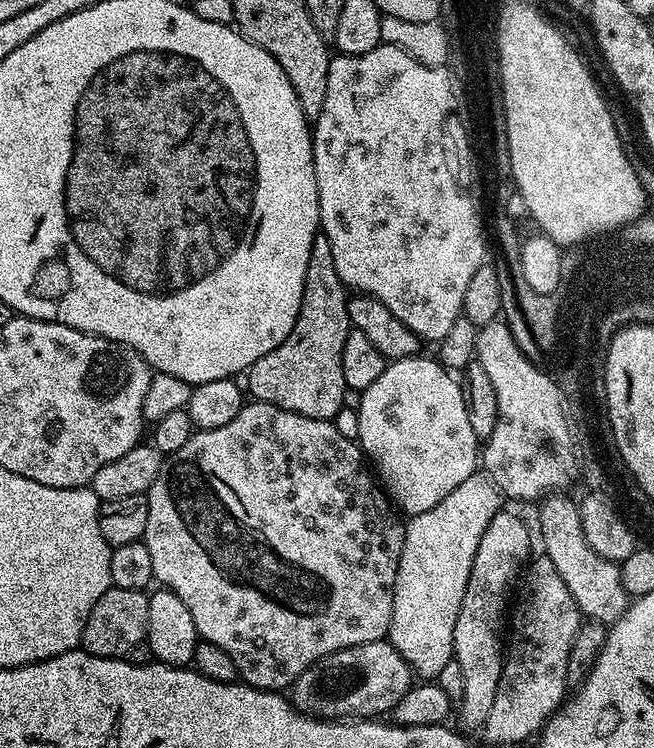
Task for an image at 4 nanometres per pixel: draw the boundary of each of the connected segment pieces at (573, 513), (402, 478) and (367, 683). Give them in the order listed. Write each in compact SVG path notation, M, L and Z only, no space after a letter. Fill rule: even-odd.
M568 494L545 495L539 501L538 507L540 540L544 543L543 555L554 562L555 569L561 574L579 611L592 620L601 620L604 626L611 625L630 603L628 592L622 586L617 561L594 554L594 550L584 537L577 501L572 501Z
M415 355L405 360L391 361L378 378L378 382L374 382L360 393L362 406L358 410L360 451L374 469L389 501L401 513L408 512L409 517L438 506L438 502L442 502L442 498L446 498L446 494L450 494L454 486L462 486L466 478L477 475L478 461L482 456L481 445L466 414L461 381L457 377L455 380L452 377L455 375L445 368L439 359L421 358Z
M387 640L350 646L318 658L290 685L290 703L297 712L318 720L351 722L357 718L380 718L413 687L411 666Z

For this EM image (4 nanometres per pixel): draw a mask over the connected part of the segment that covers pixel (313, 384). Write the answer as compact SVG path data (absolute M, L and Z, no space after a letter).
M322 234L316 235L310 250L310 262L306 262L306 278L302 290L302 302L298 310L298 318L294 322L291 334L270 354L262 354L258 362L248 369L249 388L261 404L276 404L282 410L302 414L315 420L335 421L336 415L344 407L344 379L342 378L342 346L346 346L346 338L350 331L348 319L349 293L344 283L334 270L334 254L330 254L330 242Z

